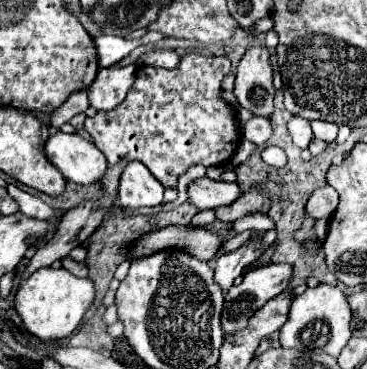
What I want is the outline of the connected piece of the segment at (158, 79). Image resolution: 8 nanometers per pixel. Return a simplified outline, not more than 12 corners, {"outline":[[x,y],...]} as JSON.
{"outline":[[227,57],[143,65],[119,107],[85,119],[105,197],[63,215],[19,277],[85,243],[129,161],[163,187],[229,163]]}

